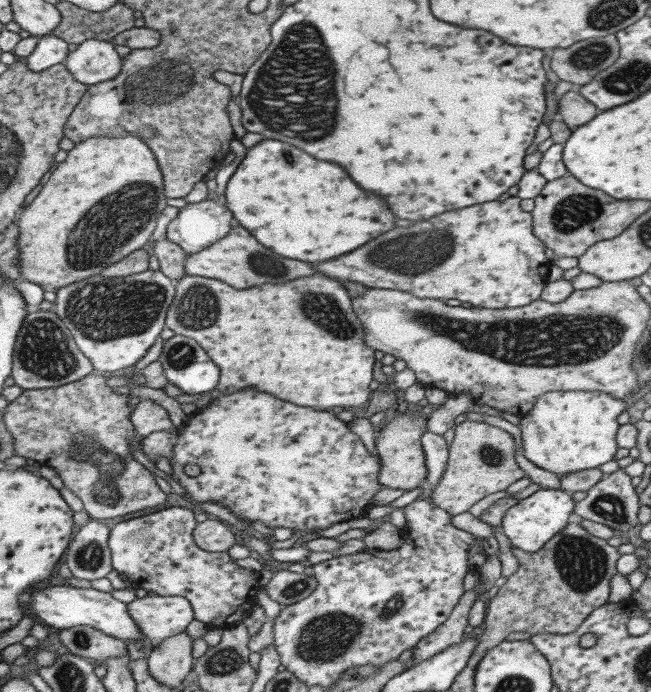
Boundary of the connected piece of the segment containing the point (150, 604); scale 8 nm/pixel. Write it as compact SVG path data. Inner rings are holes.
M146 595L126 605L129 618L149 639L161 641L179 634L194 619L190 602L180 596Z

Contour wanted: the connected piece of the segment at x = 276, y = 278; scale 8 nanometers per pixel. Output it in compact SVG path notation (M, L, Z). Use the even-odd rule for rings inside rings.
M241 226L232 228L221 240L210 244L207 248L199 250L191 256L185 256L185 275L211 278L224 282L235 290L245 290L245 288L251 288L251 286L281 284L281 282L289 282L289 280L295 280L295 278L316 274L315 270L305 262L275 256L271 250L263 248L255 238L251 238L251 234L247 230L243 230Z

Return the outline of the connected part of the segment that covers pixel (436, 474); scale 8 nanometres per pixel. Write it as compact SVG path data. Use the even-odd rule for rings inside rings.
M427 430L420 438L420 445L422 446L426 466L427 478L425 478L425 482L435 487L446 467L448 445L442 435Z

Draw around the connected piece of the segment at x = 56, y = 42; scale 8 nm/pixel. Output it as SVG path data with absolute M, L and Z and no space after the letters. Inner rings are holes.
M50 34L38 38L34 50L26 56L24 61L31 73L43 72L51 66L63 63L67 53L69 53L67 44Z

